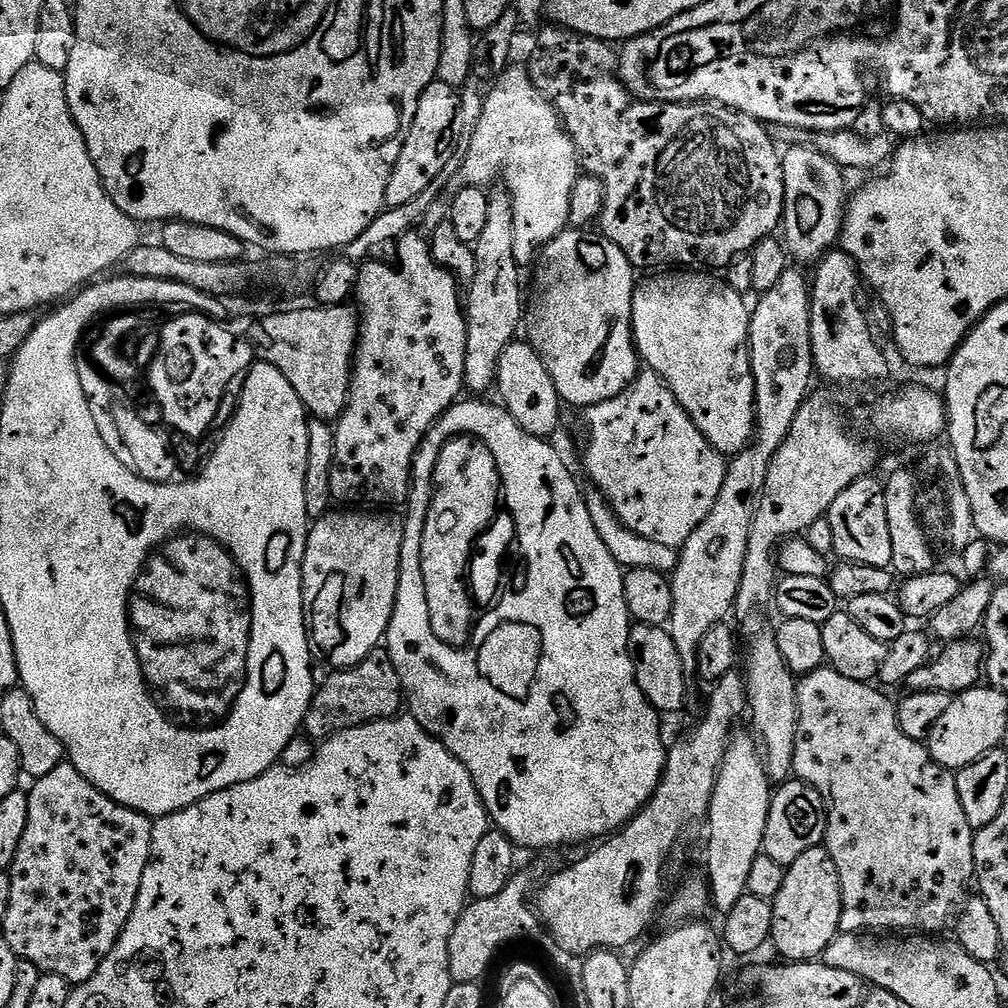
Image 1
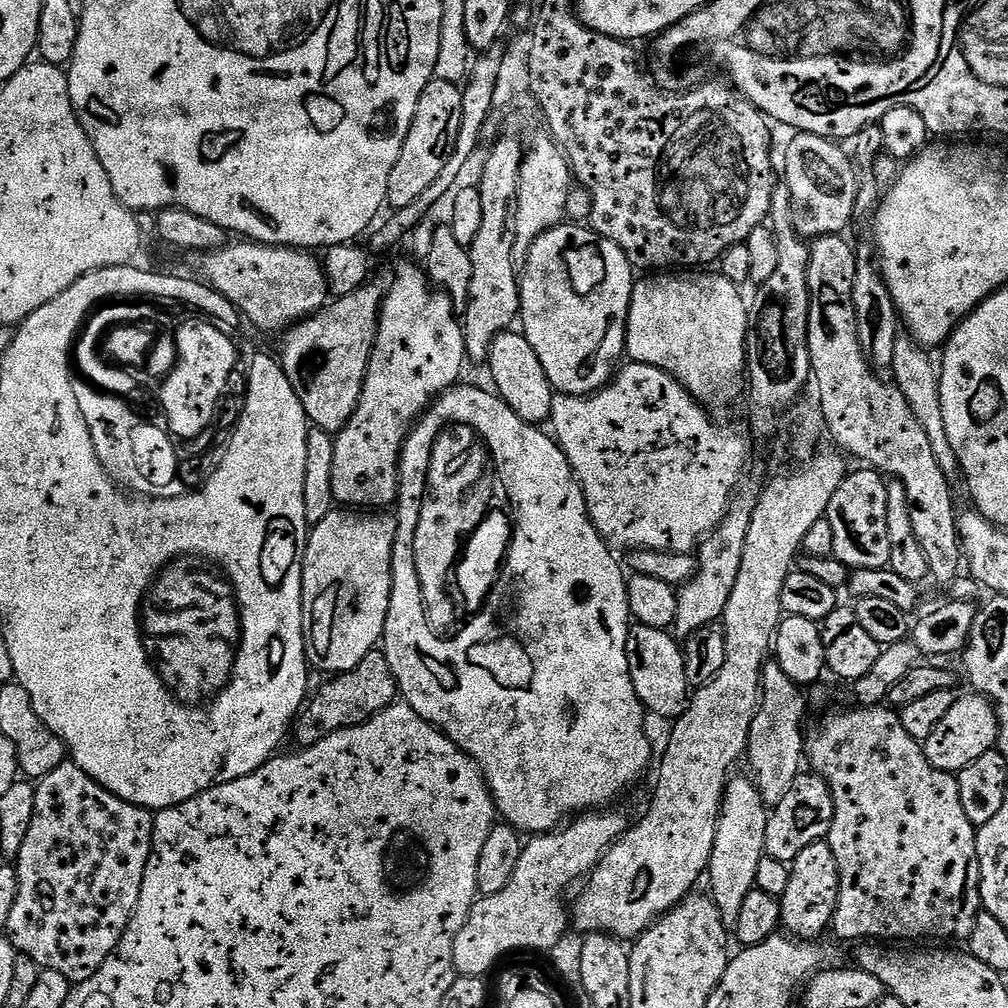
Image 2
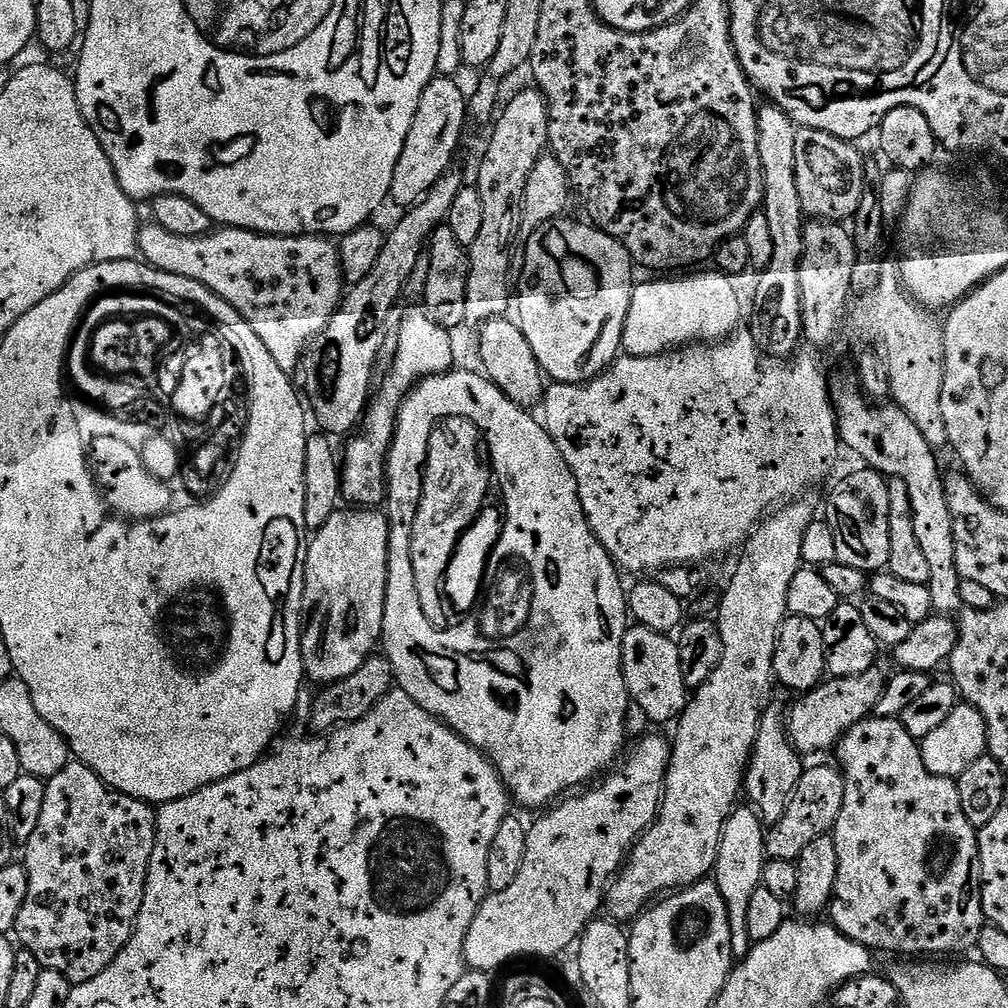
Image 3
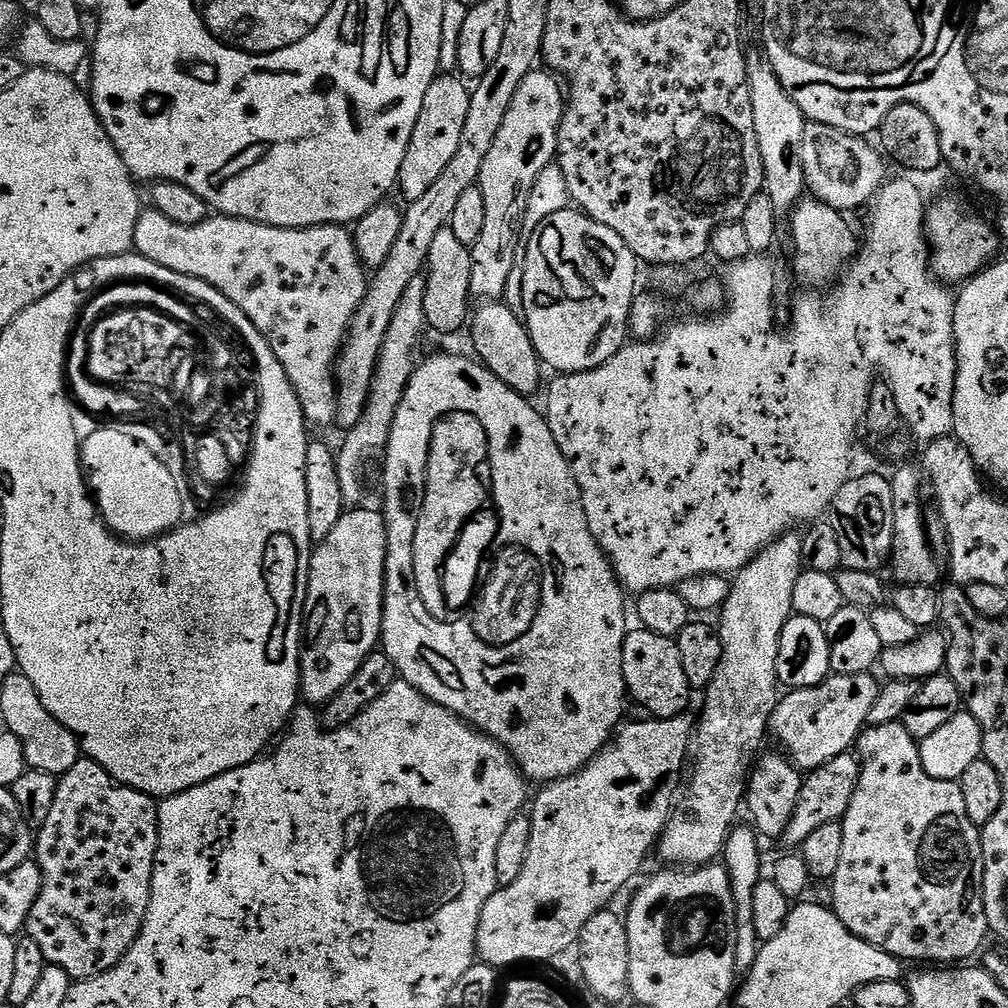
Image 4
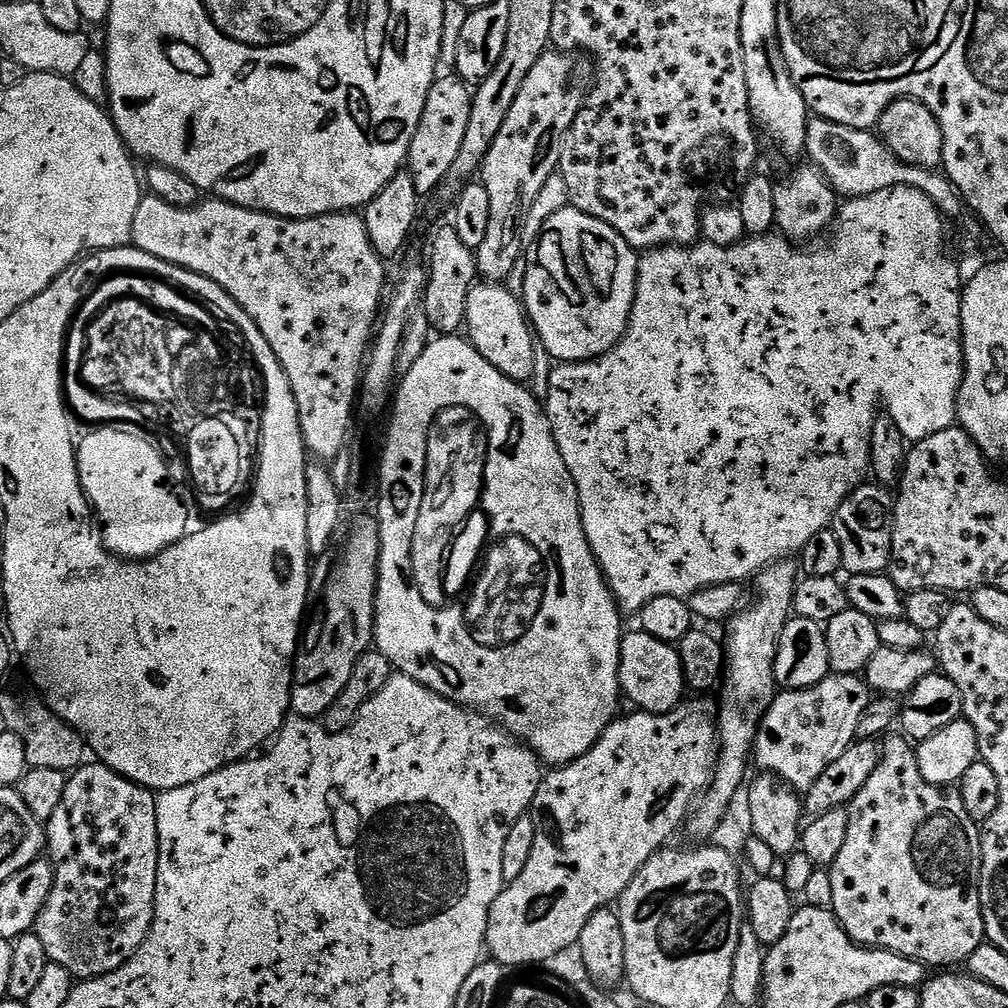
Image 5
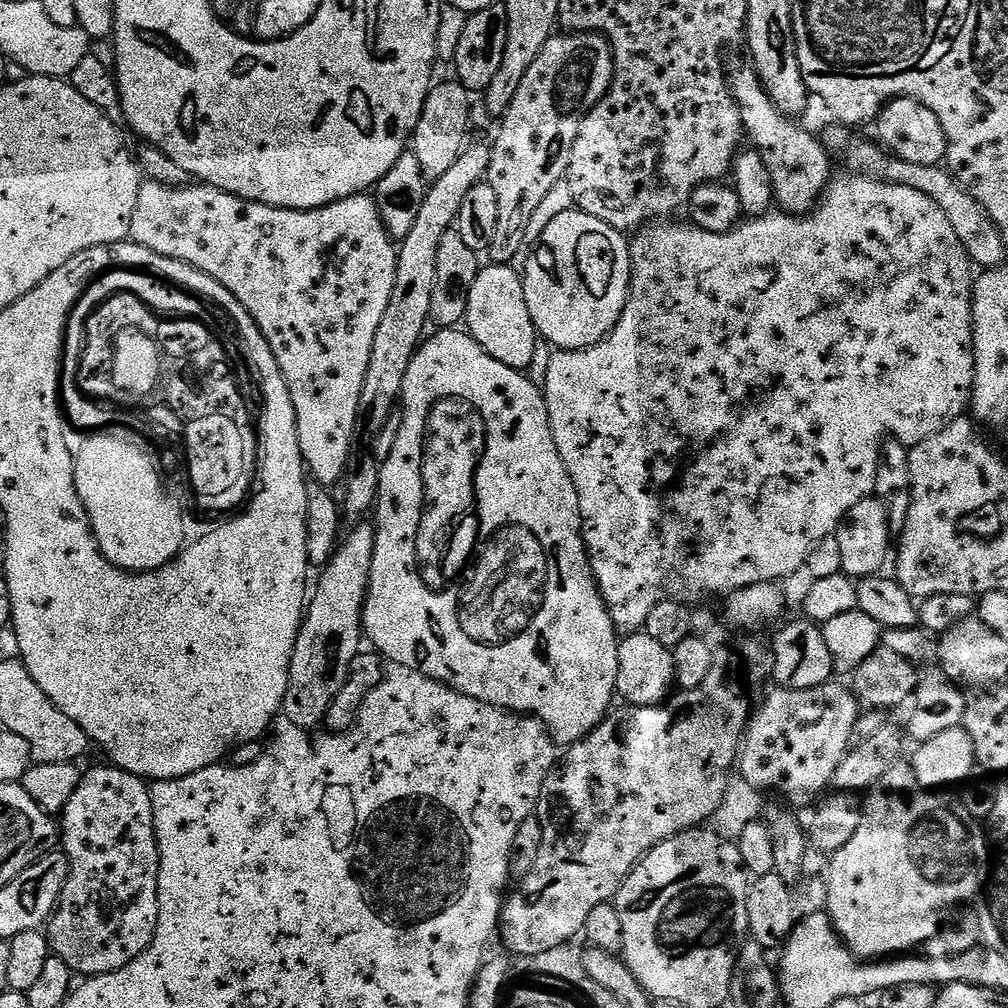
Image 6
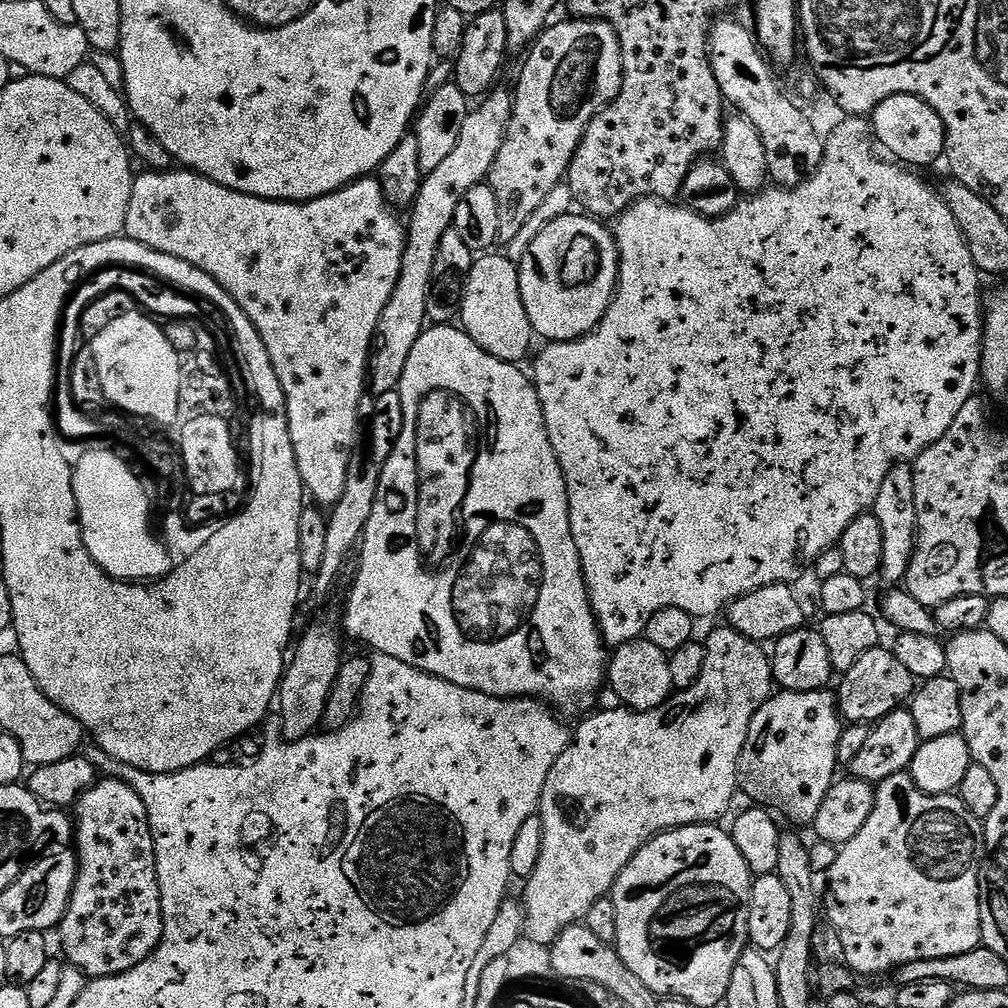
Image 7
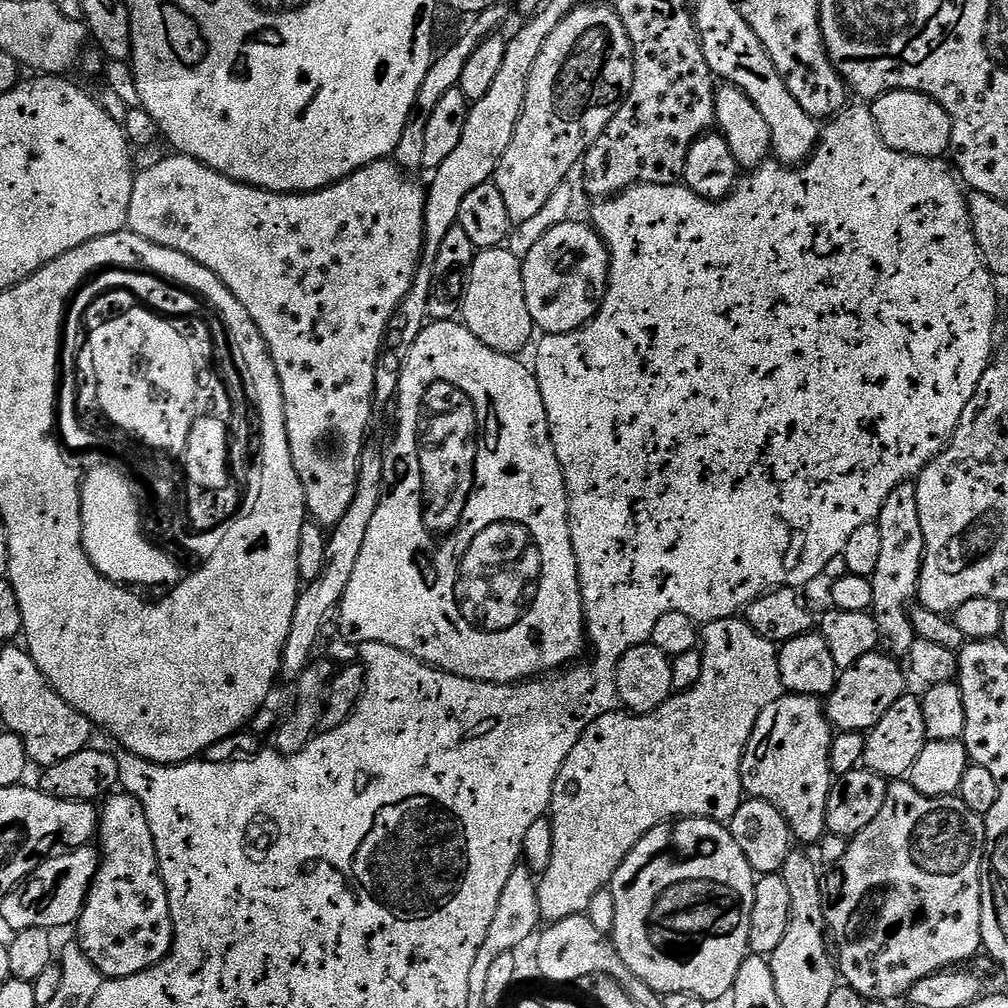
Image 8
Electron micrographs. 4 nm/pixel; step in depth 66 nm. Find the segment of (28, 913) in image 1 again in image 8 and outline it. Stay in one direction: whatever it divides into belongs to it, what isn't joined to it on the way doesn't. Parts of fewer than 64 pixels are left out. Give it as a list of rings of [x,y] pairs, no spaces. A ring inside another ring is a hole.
[[[112,794],[103,801],[98,829],[98,851],[100,865],[96,871],[94,882],[88,891],[84,909],[80,919],[74,925],[75,943],[94,962],[101,977],[117,980],[145,972],[162,962],[172,950],[172,919],[170,918],[170,902],[164,879],[160,877],[160,863],[154,846],[154,834],[150,834],[150,822],[146,822],[146,810],[133,796]]]

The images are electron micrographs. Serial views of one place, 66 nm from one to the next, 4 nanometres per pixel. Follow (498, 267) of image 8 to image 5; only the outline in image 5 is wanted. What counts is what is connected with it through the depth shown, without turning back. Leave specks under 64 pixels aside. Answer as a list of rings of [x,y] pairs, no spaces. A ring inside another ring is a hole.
[[[478,282],[472,287],[466,302],[466,336],[494,370],[502,370],[511,380],[528,382],[536,372],[538,344],[521,297],[504,287],[508,286],[500,282]]]

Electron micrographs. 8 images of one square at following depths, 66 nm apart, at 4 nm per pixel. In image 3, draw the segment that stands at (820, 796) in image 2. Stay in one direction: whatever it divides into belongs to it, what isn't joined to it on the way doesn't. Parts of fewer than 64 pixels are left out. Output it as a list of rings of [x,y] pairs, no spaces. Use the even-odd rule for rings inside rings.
[[[816,764],[805,767],[802,778],[786,806],[786,812],[778,822],[767,829],[764,838],[765,853],[774,860],[799,860],[802,850],[814,842],[814,838],[831,833],[838,822],[838,814],[844,801],[844,774],[839,767]]]

